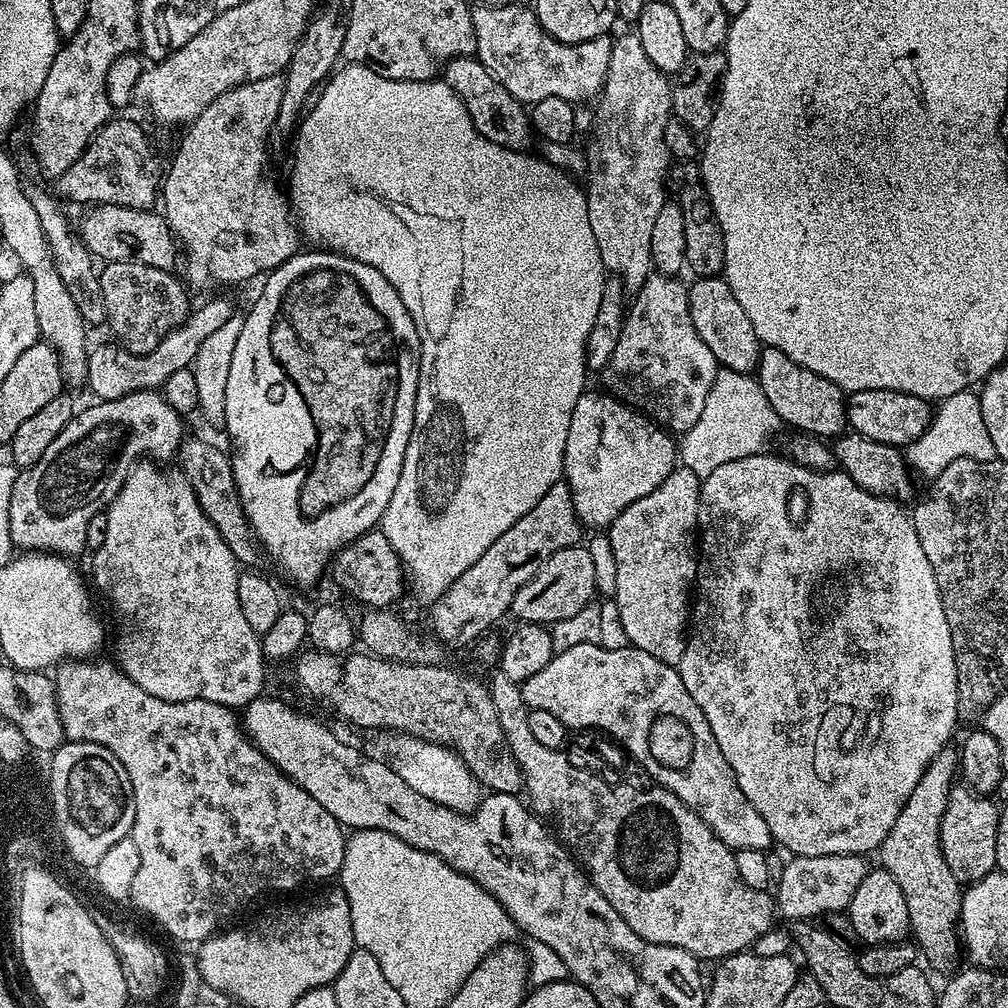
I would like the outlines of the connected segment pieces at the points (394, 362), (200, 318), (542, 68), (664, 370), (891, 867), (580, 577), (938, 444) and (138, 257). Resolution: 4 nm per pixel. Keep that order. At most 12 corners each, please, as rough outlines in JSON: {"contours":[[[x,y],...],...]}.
{"contours":[[[297,251],[244,316],[223,427],[308,588],[379,525],[414,426],[398,290]],[[208,300],[154,350],[88,349],[97,401],[163,389],[234,314]],[[524,4],[472,8],[475,57],[531,106],[595,101],[613,37],[563,44]],[[653,274],[603,387],[683,434],[718,365],[685,281]],[[960,754],[926,766],[878,857],[919,955],[961,955],[962,885],[940,827]],[[560,548],[514,594],[517,621],[572,620],[596,592],[596,560]],[[972,390],[939,401],[906,448],[927,478],[996,457]],[[98,204],[78,224],[97,261],[172,272],[178,241],[156,210]]]}

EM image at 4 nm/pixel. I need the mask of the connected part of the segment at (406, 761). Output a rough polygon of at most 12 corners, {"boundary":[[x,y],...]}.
{"boundary":[[400,734],[392,768],[418,794],[471,814],[482,789],[457,752]]}

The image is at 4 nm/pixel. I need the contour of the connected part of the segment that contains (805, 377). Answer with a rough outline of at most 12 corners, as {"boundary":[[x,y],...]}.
{"boundary":[[782,350],[754,375],[774,414],[797,433],[835,438],[846,394]]}

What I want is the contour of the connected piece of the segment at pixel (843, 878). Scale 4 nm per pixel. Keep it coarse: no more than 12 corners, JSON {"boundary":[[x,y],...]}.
{"boundary":[[863,855],[792,856],[774,884],[791,922],[844,912]]}

